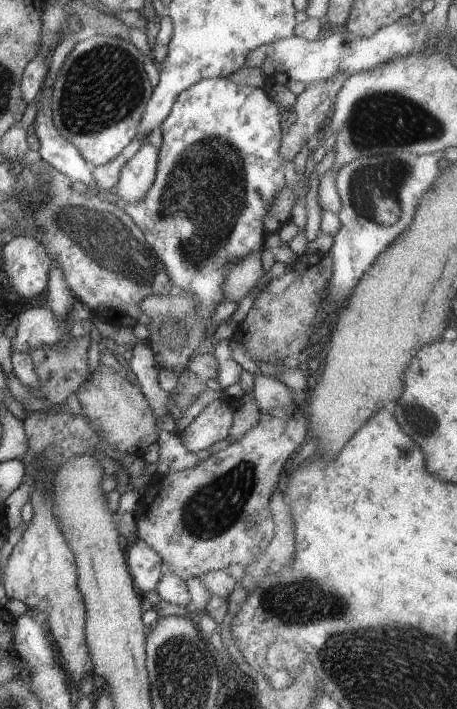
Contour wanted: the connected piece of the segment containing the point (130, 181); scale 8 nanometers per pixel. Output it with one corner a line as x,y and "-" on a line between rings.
147,142
122,167
113,190
122,203
139,203
146,196
155,179
158,157
159,148

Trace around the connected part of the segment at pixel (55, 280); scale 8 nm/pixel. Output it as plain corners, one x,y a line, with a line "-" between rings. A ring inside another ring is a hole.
52,263
47,282
46,306
60,319
70,316
75,298
72,296
64,275
56,263

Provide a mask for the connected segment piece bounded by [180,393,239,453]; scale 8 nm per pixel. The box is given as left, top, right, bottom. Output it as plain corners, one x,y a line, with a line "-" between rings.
223,396
212,400
196,416
180,437
190,453
199,453
229,436
234,413
239,408
239,400

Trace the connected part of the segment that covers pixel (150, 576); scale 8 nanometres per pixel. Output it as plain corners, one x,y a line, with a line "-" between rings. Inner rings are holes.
140,537
131,545
125,545
126,562
136,590
143,594
155,590
163,577
161,556

